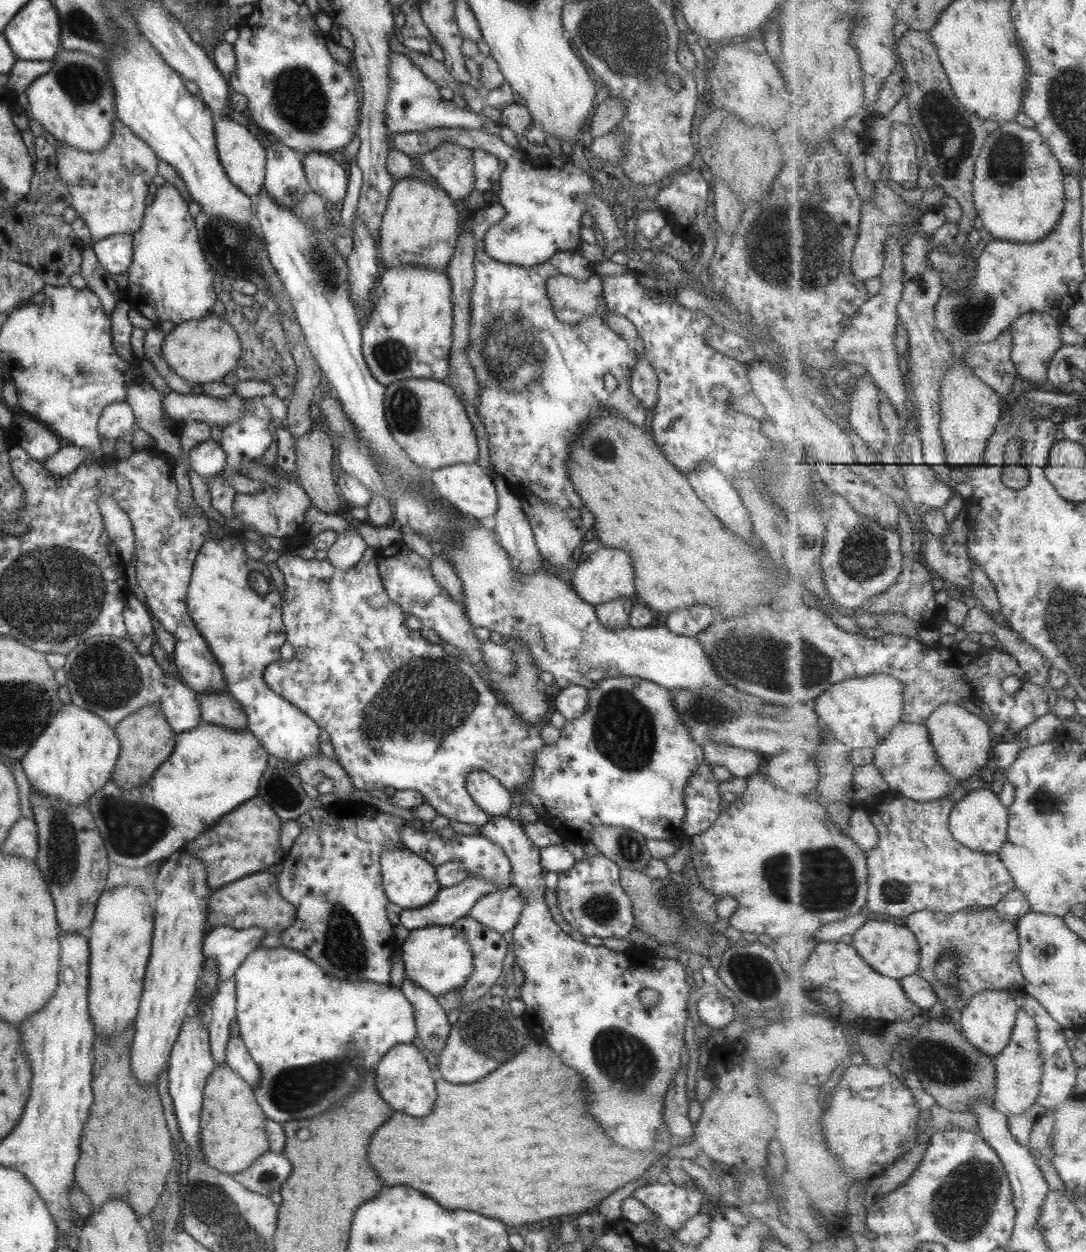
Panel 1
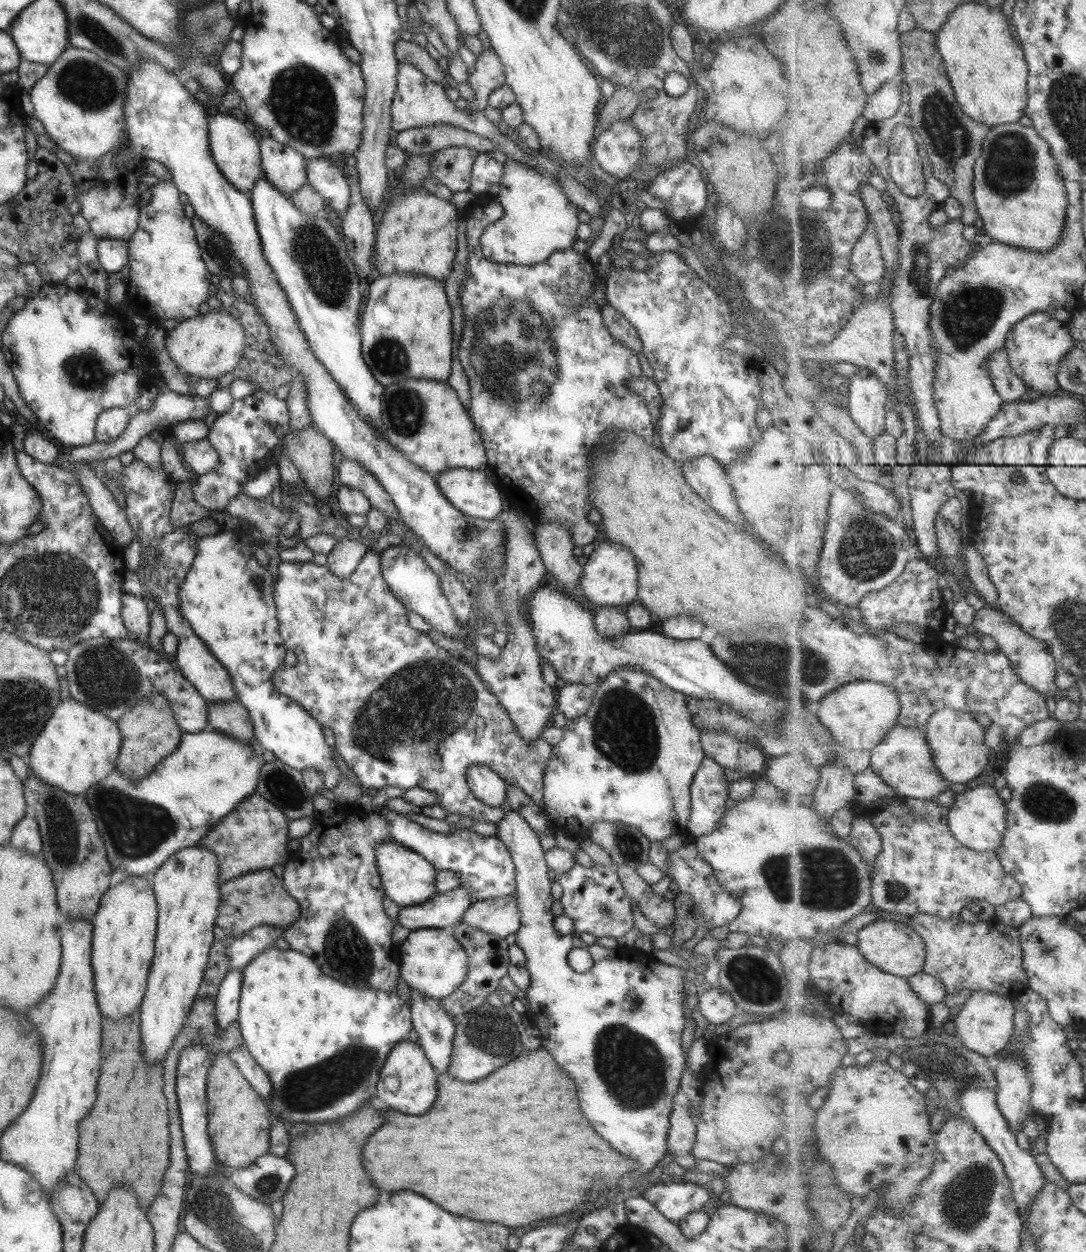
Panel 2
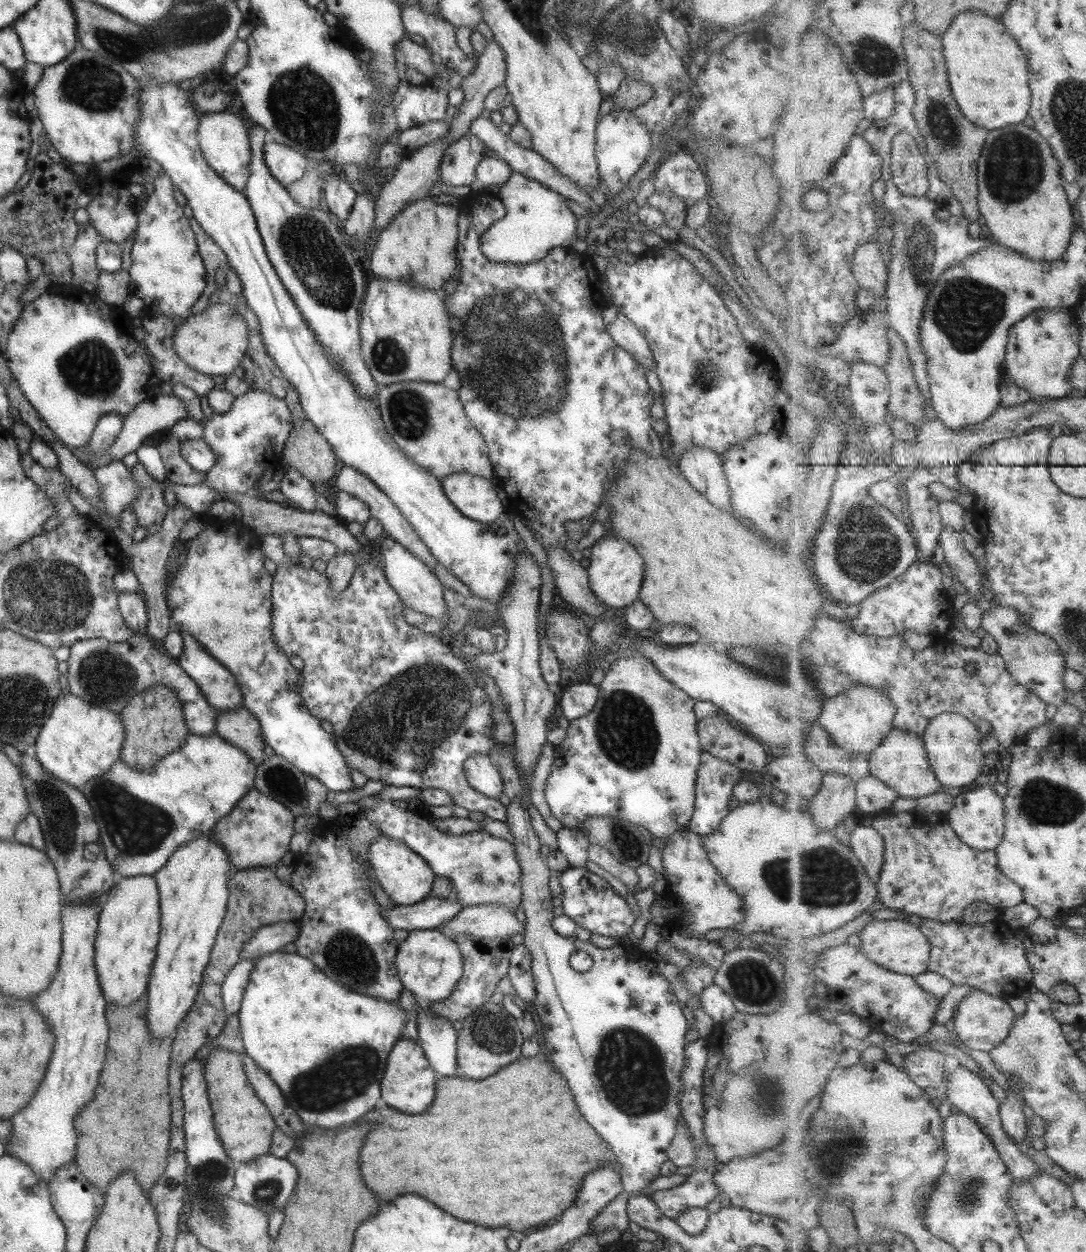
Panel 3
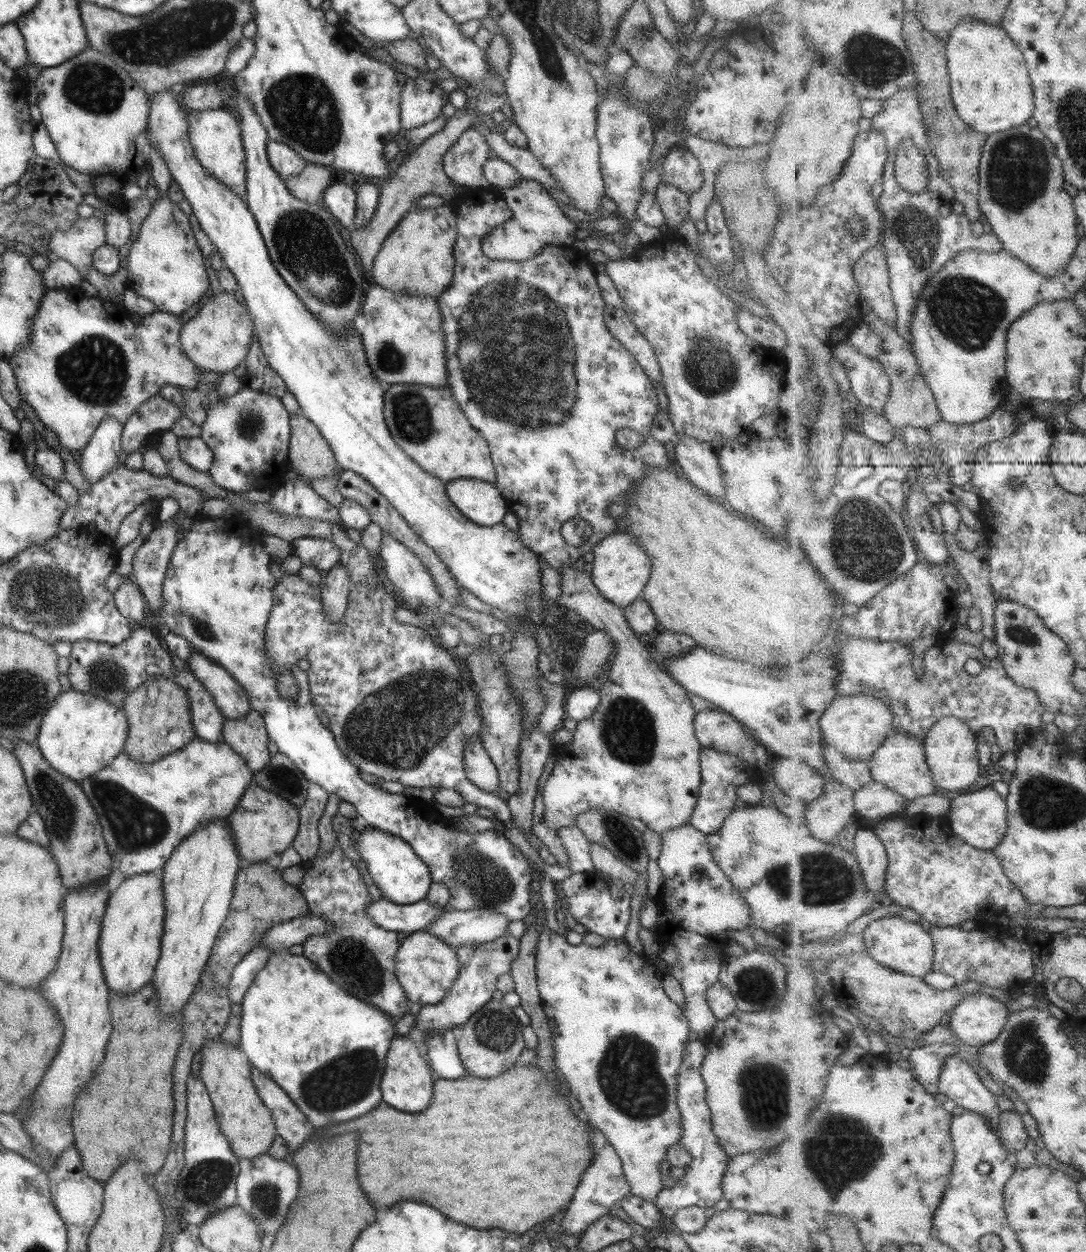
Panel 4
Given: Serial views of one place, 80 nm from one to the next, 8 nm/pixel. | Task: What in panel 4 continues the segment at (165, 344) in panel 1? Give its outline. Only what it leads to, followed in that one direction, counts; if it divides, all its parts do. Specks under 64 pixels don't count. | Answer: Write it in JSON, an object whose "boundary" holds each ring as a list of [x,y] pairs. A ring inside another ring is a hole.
{"boundary":[[[222,291],[203,300],[196,315],[181,325],[178,339],[183,355],[191,360],[193,367],[223,375],[245,359],[254,334],[252,319],[243,305],[233,299],[233,292]]]}

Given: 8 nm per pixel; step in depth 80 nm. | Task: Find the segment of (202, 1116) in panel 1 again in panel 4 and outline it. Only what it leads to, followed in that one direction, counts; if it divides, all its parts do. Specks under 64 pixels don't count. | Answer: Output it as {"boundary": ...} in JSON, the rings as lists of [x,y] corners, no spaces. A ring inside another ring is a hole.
{"boundary":[[[208,1040],[197,1053],[195,1072],[202,1080],[212,1102],[219,1132],[228,1142],[231,1152],[238,1158],[255,1158],[266,1153],[276,1132],[270,1111],[263,1106],[250,1079],[250,1062],[237,1046],[218,1040]]]}

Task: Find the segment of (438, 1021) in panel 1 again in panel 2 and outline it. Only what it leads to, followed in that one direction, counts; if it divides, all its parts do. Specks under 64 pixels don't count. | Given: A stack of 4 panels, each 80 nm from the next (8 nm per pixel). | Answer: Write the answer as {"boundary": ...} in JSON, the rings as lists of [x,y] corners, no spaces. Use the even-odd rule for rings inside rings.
{"boundary":[[[409,987],[410,1021],[415,1034],[417,1044],[424,1050],[425,1058],[431,1063],[435,1072],[445,1071],[449,1062],[449,1053],[452,1047],[451,1041],[454,1035],[454,1021],[438,1000],[426,997]]]}

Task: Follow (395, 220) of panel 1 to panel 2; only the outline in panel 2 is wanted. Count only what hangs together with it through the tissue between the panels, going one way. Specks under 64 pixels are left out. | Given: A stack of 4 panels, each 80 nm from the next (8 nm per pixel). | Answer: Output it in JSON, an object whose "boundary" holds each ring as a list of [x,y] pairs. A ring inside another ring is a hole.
{"boundary":[[[424,188],[403,189],[376,219],[373,268],[378,276],[393,273],[425,275],[443,281],[451,270],[457,241],[457,210]]]}

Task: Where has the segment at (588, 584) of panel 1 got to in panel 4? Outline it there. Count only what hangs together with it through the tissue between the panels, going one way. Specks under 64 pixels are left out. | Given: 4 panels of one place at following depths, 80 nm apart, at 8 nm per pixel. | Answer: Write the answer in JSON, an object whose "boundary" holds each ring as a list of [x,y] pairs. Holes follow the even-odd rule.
{"boundary":[[[625,532],[611,534],[593,545],[590,551],[593,554],[590,581],[607,602],[622,609],[640,598],[650,573],[650,560],[634,536]]]}

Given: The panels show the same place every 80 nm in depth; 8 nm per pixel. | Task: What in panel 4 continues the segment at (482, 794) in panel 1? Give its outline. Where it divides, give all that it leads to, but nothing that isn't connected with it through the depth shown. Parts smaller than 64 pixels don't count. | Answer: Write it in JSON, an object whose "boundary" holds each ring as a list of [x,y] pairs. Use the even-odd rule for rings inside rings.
{"boundary":[[[472,736],[464,742],[462,763],[464,775],[471,784],[483,792],[497,793],[499,791],[496,768],[482,747],[478,736]]]}

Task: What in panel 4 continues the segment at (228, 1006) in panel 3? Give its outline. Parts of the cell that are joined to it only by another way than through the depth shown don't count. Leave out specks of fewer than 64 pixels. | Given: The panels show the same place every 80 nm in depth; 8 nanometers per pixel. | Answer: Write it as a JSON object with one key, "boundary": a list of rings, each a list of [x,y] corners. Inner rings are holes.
{"boundary":[[[257,945],[237,963],[226,986],[230,1005],[242,1001],[247,987],[255,978],[255,974],[265,966],[266,958],[272,954],[273,952],[270,952],[270,948]]]}

